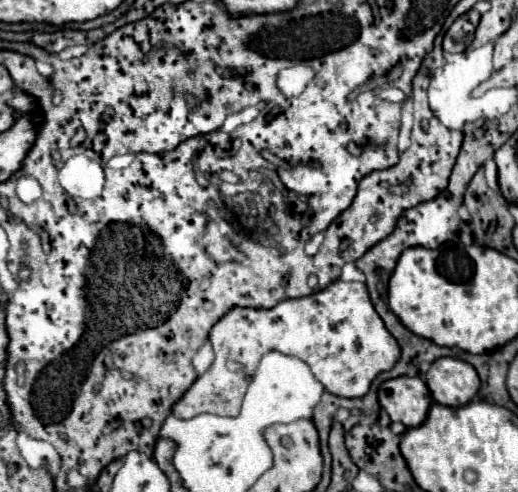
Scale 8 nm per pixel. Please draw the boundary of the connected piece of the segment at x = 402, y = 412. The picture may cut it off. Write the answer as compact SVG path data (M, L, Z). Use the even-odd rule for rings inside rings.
M399 376L383 382L379 404L387 410L391 420L399 420L407 428L415 428L427 418L427 412L433 406L433 396L419 376Z

